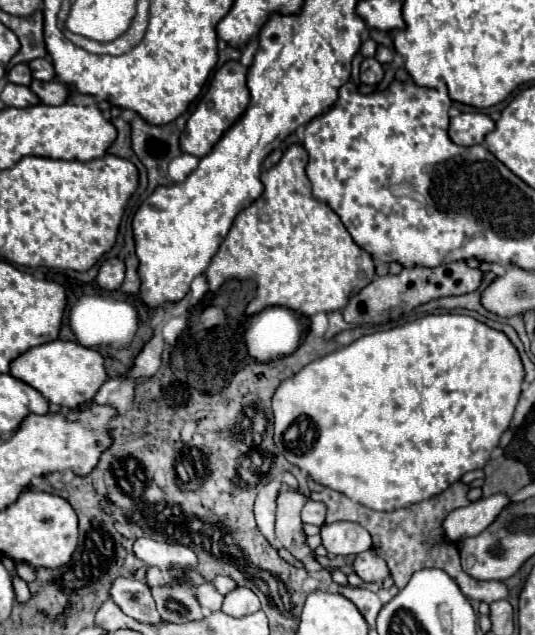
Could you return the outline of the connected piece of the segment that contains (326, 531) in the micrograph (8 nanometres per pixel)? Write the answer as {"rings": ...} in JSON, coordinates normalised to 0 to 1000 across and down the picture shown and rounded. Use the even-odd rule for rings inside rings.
{"rings":[[[664,822],[600,828],[600,850],[619,872],[675,872],[693,863],[693,841]]]}

